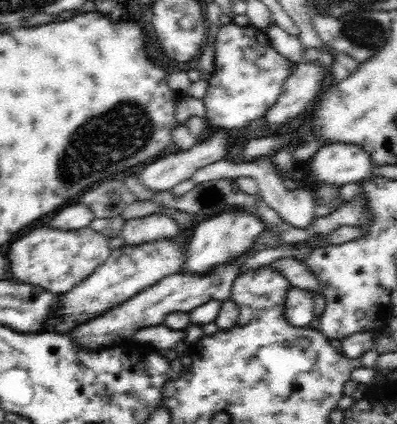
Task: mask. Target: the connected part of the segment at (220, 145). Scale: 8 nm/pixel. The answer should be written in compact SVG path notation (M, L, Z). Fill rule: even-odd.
M231 130L215 131L195 142L189 149L179 150L154 160L139 174L139 180L153 190L170 190L174 185L193 177L199 169L203 169L203 167L207 167L207 165L211 165L215 161L225 160L225 155L227 155L229 145L231 145L231 139L233 139L231 135L233 135Z

